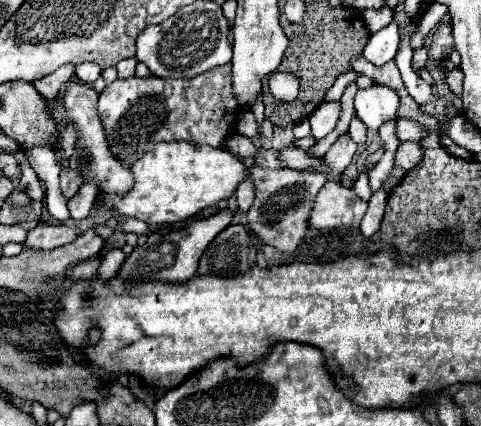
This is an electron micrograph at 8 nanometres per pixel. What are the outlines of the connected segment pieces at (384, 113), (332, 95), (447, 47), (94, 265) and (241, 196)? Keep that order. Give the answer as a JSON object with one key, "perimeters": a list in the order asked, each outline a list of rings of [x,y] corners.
{"perimeters":[[[[371,86],[359,90],[355,96],[357,116],[365,122],[369,130],[379,130],[385,122],[395,120],[399,112],[399,94],[389,86]]],[[[354,69],[341,74],[327,92],[325,98],[323,98],[323,102],[340,100],[346,86],[355,81],[358,76],[360,76],[360,74],[355,72]]],[[[439,24],[435,30],[435,38],[431,44],[431,58],[441,62],[441,68],[445,64],[445,60],[449,58],[453,50],[453,36],[451,36],[451,26],[447,24]]],[[[97,258],[87,260],[87,262],[81,262],[81,264],[75,264],[73,266],[73,280],[93,280],[95,274],[97,274],[99,264],[101,262]]],[[[245,180],[241,184],[241,188],[237,188],[237,192],[235,192],[237,202],[239,202],[239,210],[243,210],[243,212],[247,212],[255,200],[255,188],[253,186],[255,186],[253,180]]]]}

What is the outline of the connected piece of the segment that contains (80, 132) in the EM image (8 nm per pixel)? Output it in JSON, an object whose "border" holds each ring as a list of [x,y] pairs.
{"border":[[[77,80],[65,84],[63,106],[67,112],[67,122],[77,132],[77,146],[69,158],[69,168],[75,170],[77,174],[81,174],[83,180],[97,180],[97,188],[101,192],[123,196],[135,184],[133,172],[131,172],[129,164],[125,164],[125,162],[121,164],[121,160],[117,160],[117,156],[109,150],[105,128],[103,128],[103,122],[101,122],[99,112],[97,112],[97,100],[99,100],[99,94],[89,84],[83,84]]]}

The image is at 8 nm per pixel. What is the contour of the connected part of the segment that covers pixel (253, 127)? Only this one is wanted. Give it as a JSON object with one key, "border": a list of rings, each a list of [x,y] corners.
{"border":[[[252,111],[243,112],[237,121],[238,132],[249,138],[258,138],[259,131],[256,119]]]}

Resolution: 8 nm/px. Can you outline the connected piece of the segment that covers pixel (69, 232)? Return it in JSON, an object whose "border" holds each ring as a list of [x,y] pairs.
{"border":[[[37,224],[33,230],[27,232],[25,248],[33,250],[53,250],[57,246],[69,244],[73,238],[77,238],[81,232],[77,228],[65,226],[65,224]]]}

